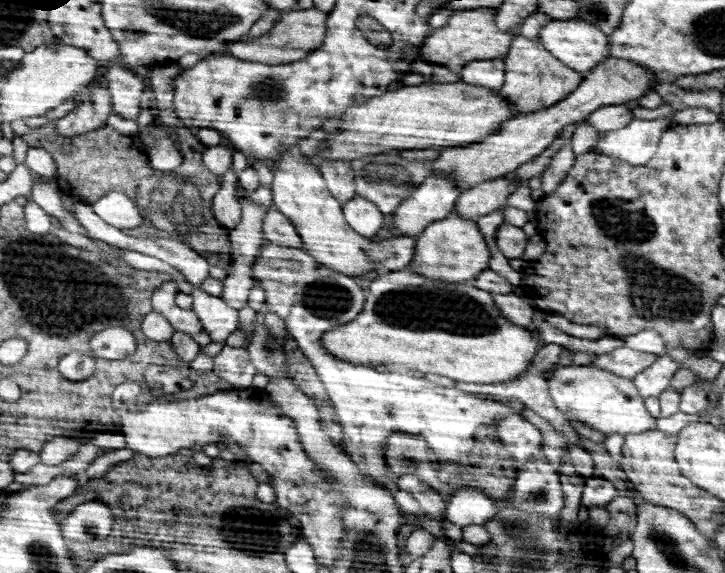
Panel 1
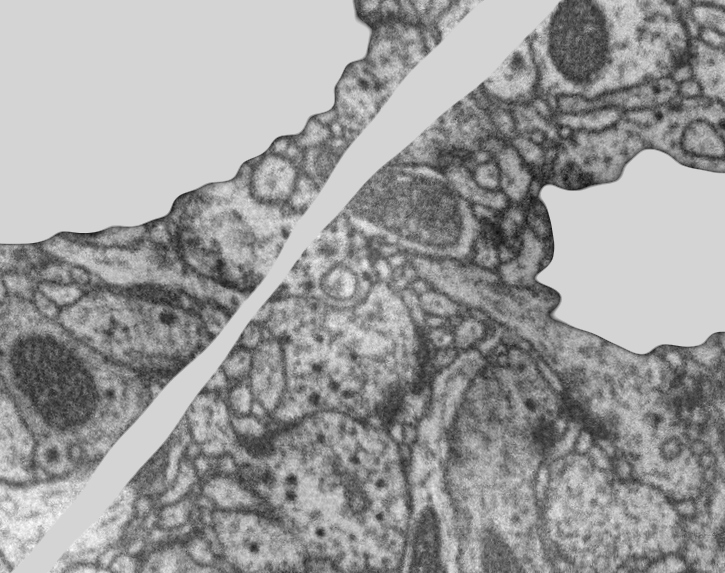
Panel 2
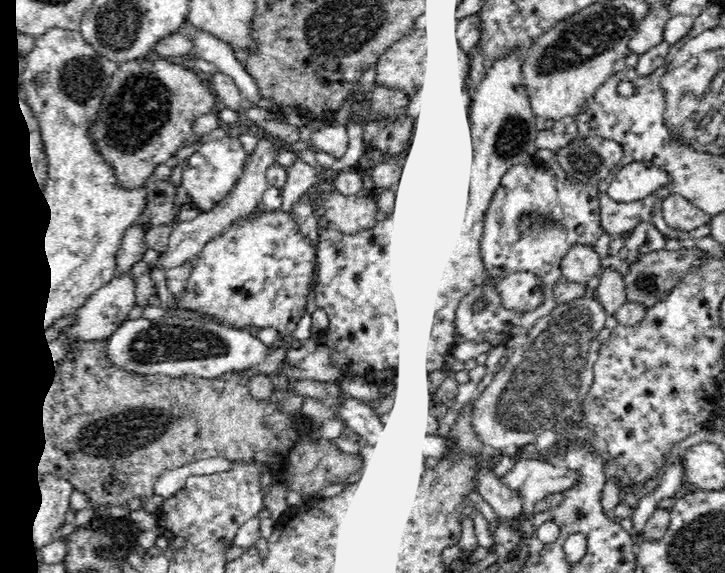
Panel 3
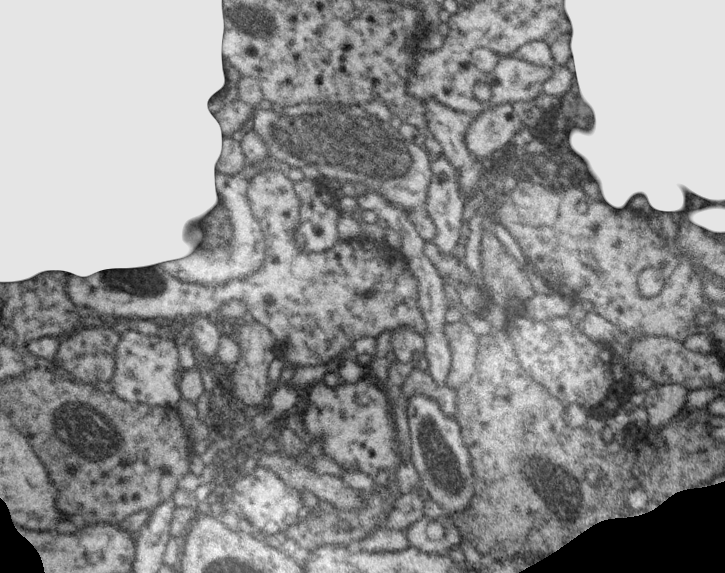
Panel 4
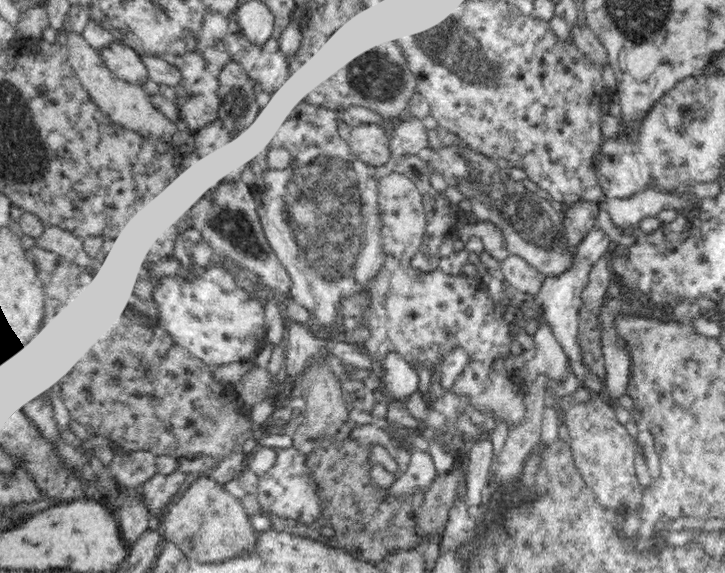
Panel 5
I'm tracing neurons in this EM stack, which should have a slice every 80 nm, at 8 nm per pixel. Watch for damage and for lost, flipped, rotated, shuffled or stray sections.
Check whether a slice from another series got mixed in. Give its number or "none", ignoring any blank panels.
1

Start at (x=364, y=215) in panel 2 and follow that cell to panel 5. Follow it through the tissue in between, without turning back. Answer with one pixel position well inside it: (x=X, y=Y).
(x=534, y=228)

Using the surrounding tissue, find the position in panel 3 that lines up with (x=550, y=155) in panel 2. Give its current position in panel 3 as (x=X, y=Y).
(x=603, y=513)

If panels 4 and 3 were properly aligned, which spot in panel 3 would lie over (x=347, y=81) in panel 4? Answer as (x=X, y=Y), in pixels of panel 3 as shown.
(x=598, y=409)

